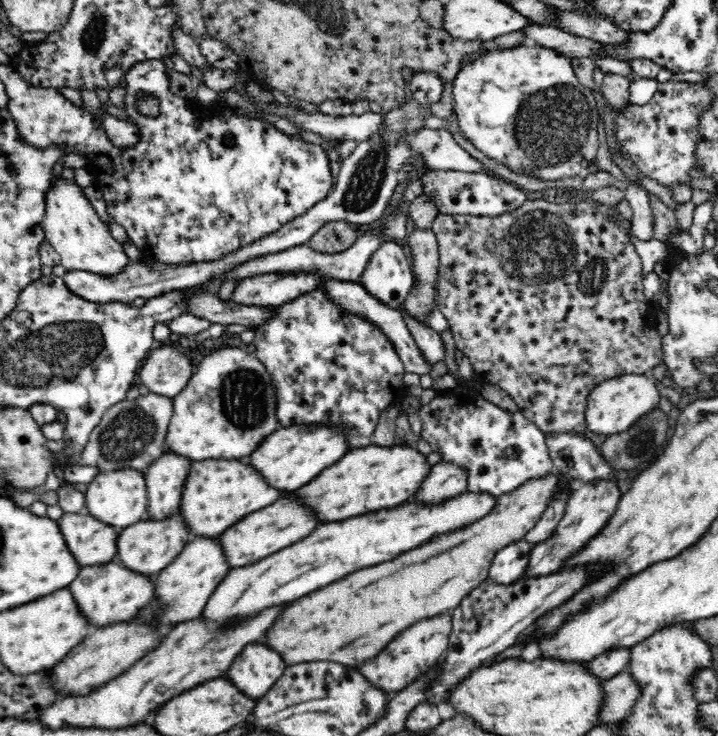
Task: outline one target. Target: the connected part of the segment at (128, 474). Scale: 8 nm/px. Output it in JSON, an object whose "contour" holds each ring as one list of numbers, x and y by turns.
{"contour":[[132,468,98,473,88,483,85,492,87,512,96,520,109,524,116,530,128,528,147,518,148,491,143,473]]}

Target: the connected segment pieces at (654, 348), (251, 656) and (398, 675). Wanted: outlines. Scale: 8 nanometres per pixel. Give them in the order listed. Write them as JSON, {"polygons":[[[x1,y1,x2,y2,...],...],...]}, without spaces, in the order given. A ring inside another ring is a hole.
{"polygons":[[[537,195,536,198,526,200,520,208,498,216,439,213,431,229,436,235,439,247,438,284,434,292,436,308,444,314,456,348,469,358,476,377,480,381,485,380,498,386,510,395,522,416,532,421,542,433,573,432,584,435,587,431,584,416,586,401,594,390,594,386,624,374,644,375,654,366,663,363,663,336,648,320,649,304,644,299,642,260,628,234,620,230,597,204,586,200,578,204,573,202,558,204,549,195]],[[259,641,241,648,225,676,242,694,257,700,274,686,286,668,278,652]],[[450,612,436,615,433,618,419,621,406,631,396,635,378,656,368,660,357,668,376,688,395,694,406,688,419,676,432,670,446,653,449,636,452,632,452,618]]]}

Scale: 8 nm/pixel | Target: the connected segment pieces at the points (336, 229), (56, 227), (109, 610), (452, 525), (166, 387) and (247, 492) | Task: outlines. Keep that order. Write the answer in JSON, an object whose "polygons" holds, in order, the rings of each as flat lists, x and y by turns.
{"polygons":[[[346,221,329,222,322,226,308,242,308,246,316,252,336,255,351,248,360,230]],[[58,178,52,181,52,188,46,196,46,210,42,220,45,240,58,252,62,266,68,271,85,270,102,276,118,274,130,265,124,248,96,213,83,188,75,180]],[[112,560,102,566,82,568,78,578,70,584,70,592,78,602,82,614,92,626,126,623,155,602,154,578,124,568,119,561]],[[466,491,462,492,460,496,454,496,453,499,436,504,436,506,425,506,425,504,418,504,410,499,394,508,378,510,372,514,366,514,366,516,354,516,354,518,334,522,334,524,320,524,314,532,310,532,306,536,306,540,300,540,298,544,292,544,290,548,282,548,280,552,274,552,274,556,266,556,251,565,231,568,210,596,201,616,204,616,206,623,210,623,216,629,242,625,243,621,255,618,268,608,294,603,299,598,332,584,334,580,340,580,342,576,348,576,360,568,380,564,382,560,392,560,402,552,416,548,435,536,456,531,475,520,480,520,492,512,494,506,496,506,496,498,491,494,487,492,474,494]],[[172,345,151,350,138,372,144,391,171,399,185,388,191,376,190,359]],[[206,460,192,462,190,476,184,484,182,506,184,522,190,526,194,536,220,536,224,528,234,526,246,514,260,510,280,498,280,492,264,482,264,478,250,466,238,460]]]}

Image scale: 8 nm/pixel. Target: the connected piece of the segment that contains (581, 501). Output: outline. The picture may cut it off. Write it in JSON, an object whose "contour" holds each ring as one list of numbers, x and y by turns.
{"contour":[[590,480,588,483,576,484,553,535,532,547,523,578,545,577,560,572,576,552,580,552,594,536,602,532,617,509,621,496,617,483,613,480]]}

